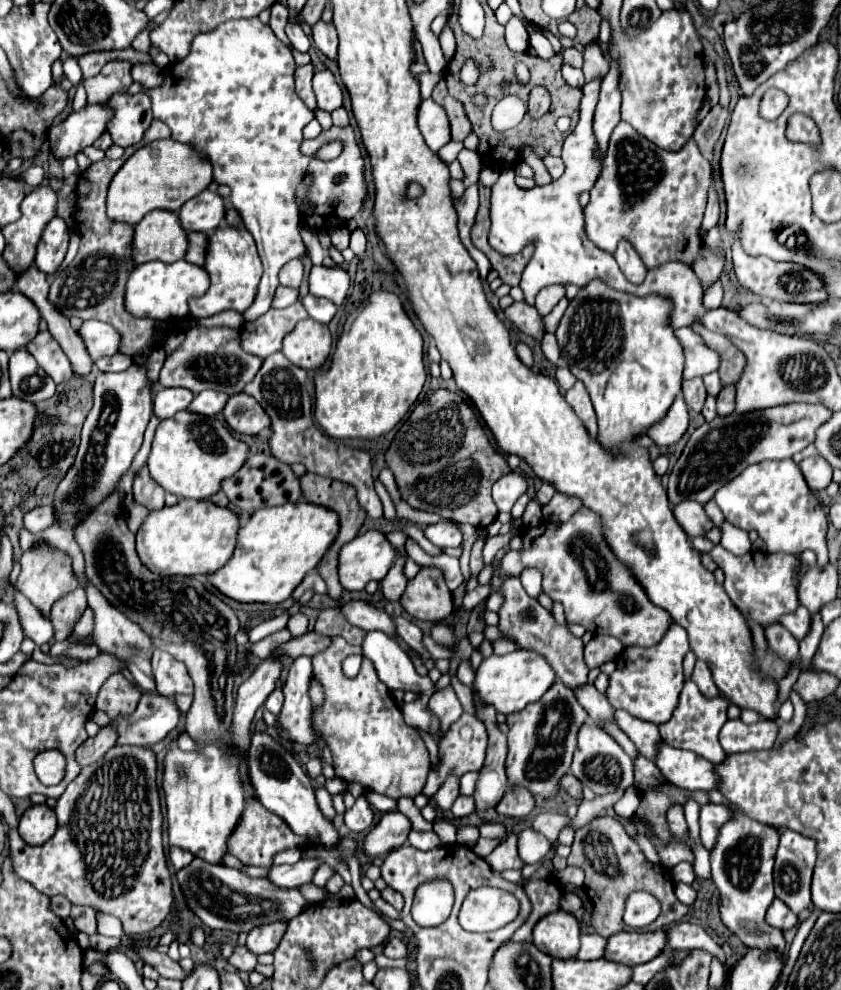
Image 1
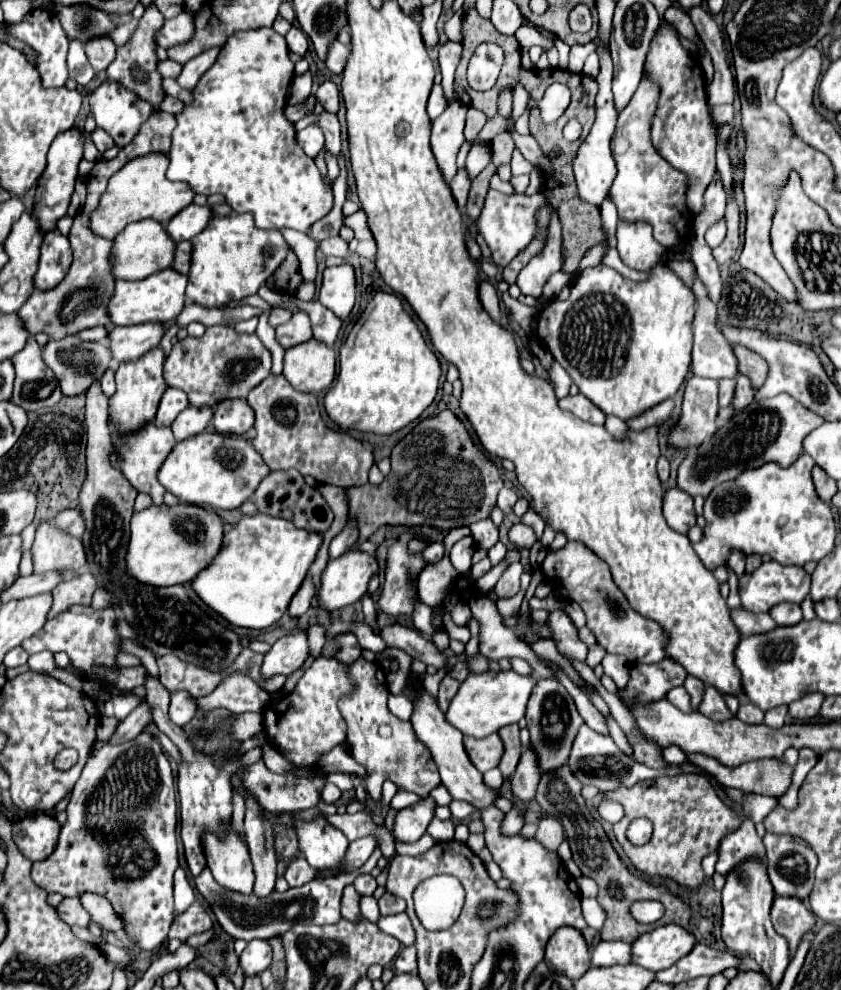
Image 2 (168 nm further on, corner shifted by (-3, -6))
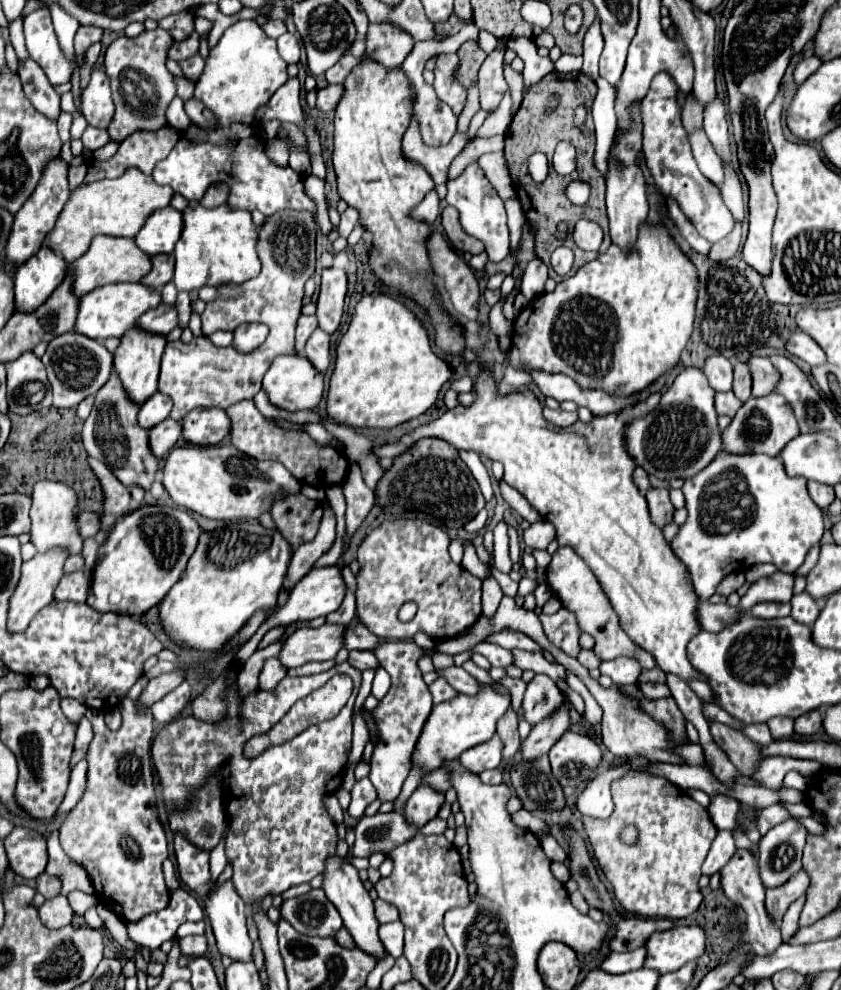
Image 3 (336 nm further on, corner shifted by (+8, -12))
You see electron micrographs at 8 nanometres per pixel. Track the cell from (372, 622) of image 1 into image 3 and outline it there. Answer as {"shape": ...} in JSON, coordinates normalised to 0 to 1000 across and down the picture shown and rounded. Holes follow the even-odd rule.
{"shape":[[[537,673],[537,675],[533,675],[533,677],[526,677],[526,679],[521,679],[523,683],[528,683],[530,687],[533,687],[533,691],[535,693],[540,693],[545,699],[549,699],[549,701],[568,701],[571,699],[571,695],[573,695],[573,691],[566,687],[566,685],[561,685],[552,675],[545,675],[545,673]]]}

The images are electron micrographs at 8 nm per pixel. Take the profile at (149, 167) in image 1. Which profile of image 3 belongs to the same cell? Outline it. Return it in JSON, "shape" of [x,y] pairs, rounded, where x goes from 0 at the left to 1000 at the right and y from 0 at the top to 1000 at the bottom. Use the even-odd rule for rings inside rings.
{"shape":[[[150,172],[150,176],[138,182],[95,186],[86,192],[76,212],[69,218],[67,228],[55,238],[52,246],[67,257],[71,255],[71,259],[83,267],[95,261],[100,253],[105,253],[109,240],[117,236],[159,240],[174,224],[176,216],[197,210],[202,206],[205,196],[207,192],[202,192],[200,188],[188,188],[178,178],[166,176],[166,172]]]}

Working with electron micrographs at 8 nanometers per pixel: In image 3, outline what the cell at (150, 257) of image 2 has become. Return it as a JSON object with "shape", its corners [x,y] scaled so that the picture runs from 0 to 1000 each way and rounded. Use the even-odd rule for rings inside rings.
{"shape":[[[114,238],[102,257],[98,257],[90,265],[81,269],[78,279],[86,279],[86,297],[95,299],[114,289],[124,289],[128,285],[166,285],[169,279],[181,271],[178,259],[166,255],[157,240],[133,240],[133,238]]]}

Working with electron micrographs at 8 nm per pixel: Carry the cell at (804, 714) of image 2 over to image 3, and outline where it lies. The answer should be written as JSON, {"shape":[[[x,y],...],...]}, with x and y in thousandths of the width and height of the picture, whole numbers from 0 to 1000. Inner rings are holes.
{"shape":[[[916,725],[911,731],[913,731],[920,747],[935,747],[935,745],[942,745],[942,741],[944,741],[942,725]]]}

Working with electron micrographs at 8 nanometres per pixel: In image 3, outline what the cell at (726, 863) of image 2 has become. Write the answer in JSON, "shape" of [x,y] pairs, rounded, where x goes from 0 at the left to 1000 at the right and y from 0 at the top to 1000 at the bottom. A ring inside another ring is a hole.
{"shape":[[[875,859],[875,863],[870,865],[870,869],[856,881],[859,881],[859,899],[861,899],[861,903],[887,925],[887,941],[889,941],[889,954],[892,954],[892,958],[899,964],[904,964],[904,966],[920,964],[920,960],[930,954],[927,933],[911,921],[911,915],[908,915],[908,899],[911,897],[906,895],[906,889],[901,885],[901,875],[899,875],[897,863],[889,861],[889,859]]]}

